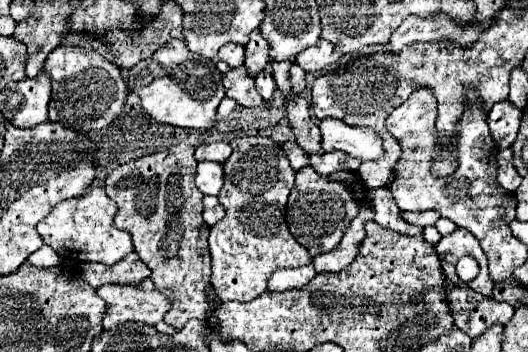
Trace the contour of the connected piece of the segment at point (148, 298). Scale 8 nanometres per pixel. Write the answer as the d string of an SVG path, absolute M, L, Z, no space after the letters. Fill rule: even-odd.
M146 278L140 286L112 286L104 284L96 290L106 302L104 330L112 330L124 322L156 324L164 318L172 302L164 292L156 290L154 282Z

